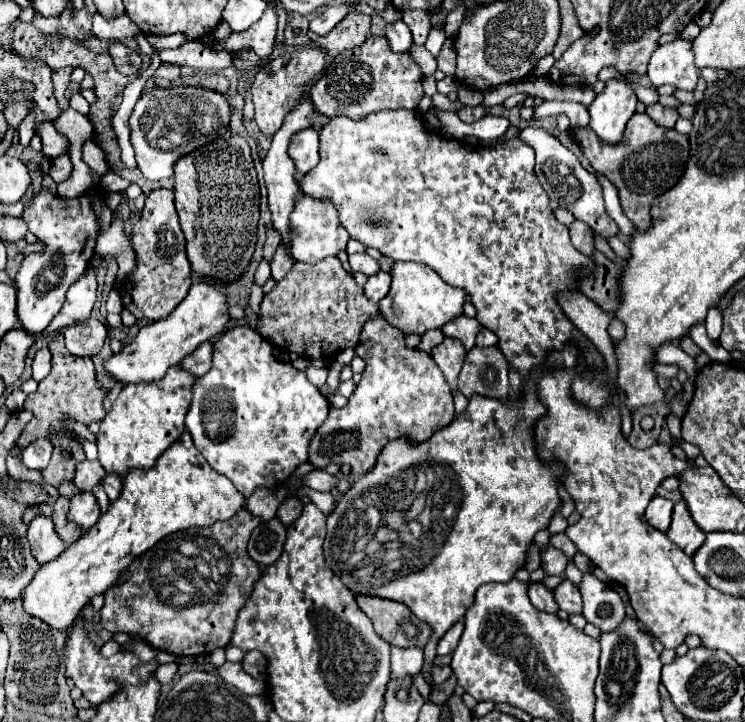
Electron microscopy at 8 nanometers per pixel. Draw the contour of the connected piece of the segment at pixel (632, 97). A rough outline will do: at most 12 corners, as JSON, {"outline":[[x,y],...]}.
{"outline":[[611,78],[589,106],[591,128],[617,144],[635,114],[627,78]]}

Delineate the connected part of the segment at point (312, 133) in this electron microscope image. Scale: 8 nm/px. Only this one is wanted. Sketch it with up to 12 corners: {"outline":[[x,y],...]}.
{"outline":[[297,132],[289,156],[301,174],[319,162],[319,132]]}

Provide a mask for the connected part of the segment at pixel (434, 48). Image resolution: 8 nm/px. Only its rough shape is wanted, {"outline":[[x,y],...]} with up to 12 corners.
{"outline":[[433,26],[425,46],[435,58],[439,56],[445,30]]}

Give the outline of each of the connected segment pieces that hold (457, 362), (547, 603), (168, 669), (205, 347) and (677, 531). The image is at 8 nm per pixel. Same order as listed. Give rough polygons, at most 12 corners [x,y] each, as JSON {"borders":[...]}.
{"borders":[[[445,338],[431,356],[447,384],[457,390],[457,376],[467,350]],[[541,582],[529,584],[529,598],[537,610],[557,612],[553,592]],[[161,664],[155,670],[159,684],[169,684],[177,664]],[[211,342],[185,356],[179,366],[195,378],[211,368]],[[685,502],[675,504],[667,538],[687,556],[705,542]]]}

